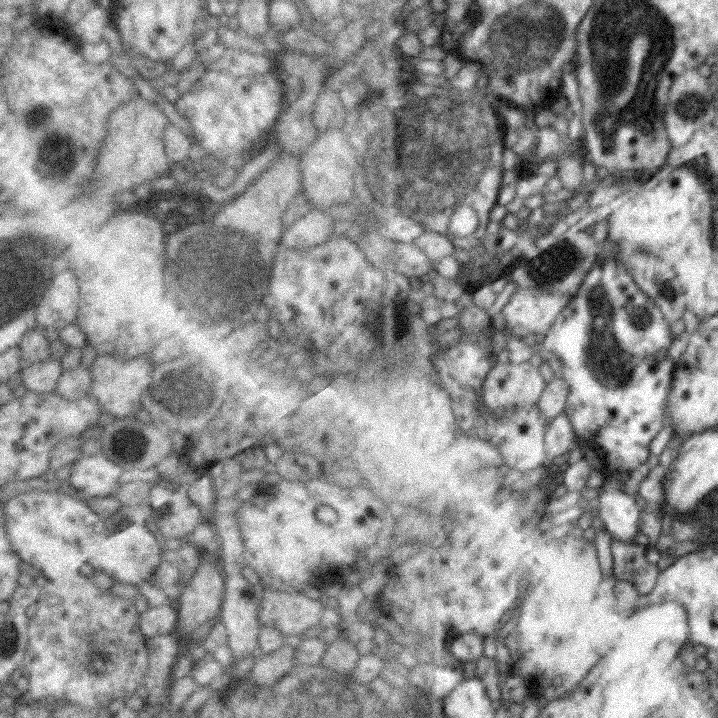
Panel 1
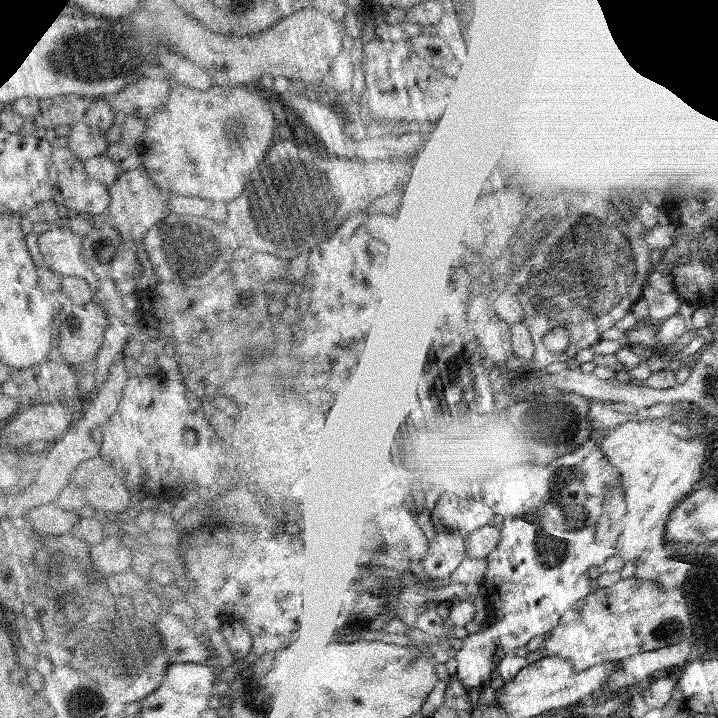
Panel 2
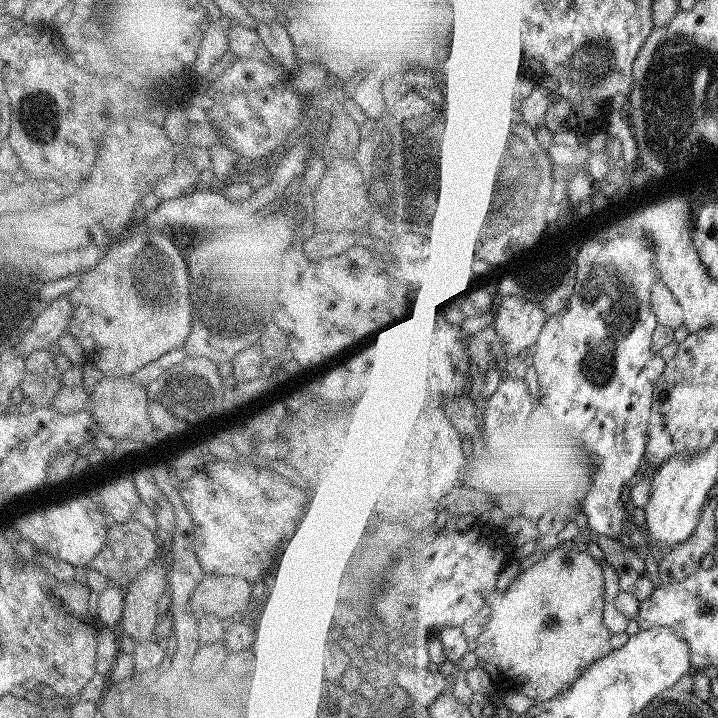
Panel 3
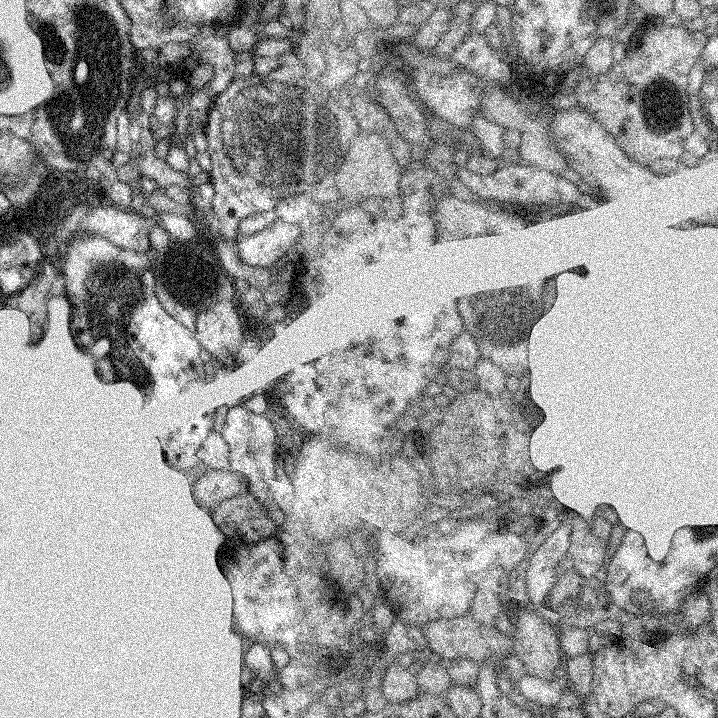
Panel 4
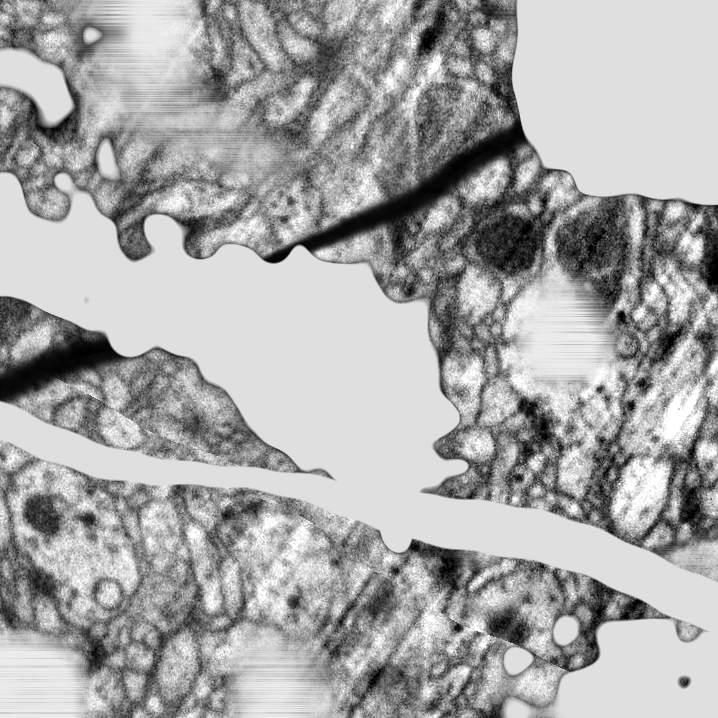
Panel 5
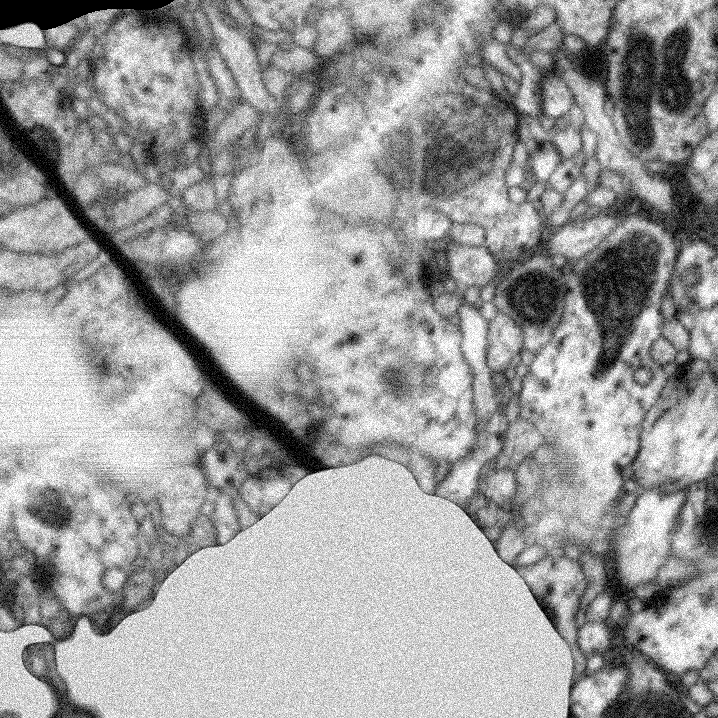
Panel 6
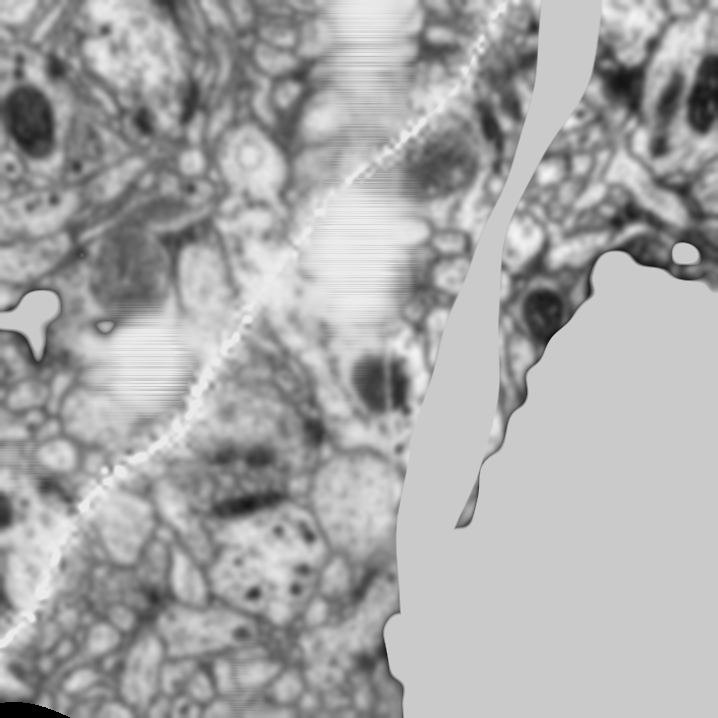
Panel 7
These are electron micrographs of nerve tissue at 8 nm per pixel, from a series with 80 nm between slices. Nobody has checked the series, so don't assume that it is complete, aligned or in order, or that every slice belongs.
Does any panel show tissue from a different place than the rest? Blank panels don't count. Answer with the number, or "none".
none

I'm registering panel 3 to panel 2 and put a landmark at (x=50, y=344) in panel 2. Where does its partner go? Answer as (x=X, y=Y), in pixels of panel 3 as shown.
(x=101, y=512)

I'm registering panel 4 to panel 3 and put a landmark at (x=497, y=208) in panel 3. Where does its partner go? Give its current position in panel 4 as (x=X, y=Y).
(x=255, y=155)

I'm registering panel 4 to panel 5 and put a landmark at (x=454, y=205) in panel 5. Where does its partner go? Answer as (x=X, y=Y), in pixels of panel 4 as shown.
(x=241, y=247)

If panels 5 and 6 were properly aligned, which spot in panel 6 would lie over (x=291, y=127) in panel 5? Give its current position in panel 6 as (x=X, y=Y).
(x=279, y=134)

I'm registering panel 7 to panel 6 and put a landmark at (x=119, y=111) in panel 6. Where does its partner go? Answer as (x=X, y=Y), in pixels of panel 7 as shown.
(x=106, y=75)

